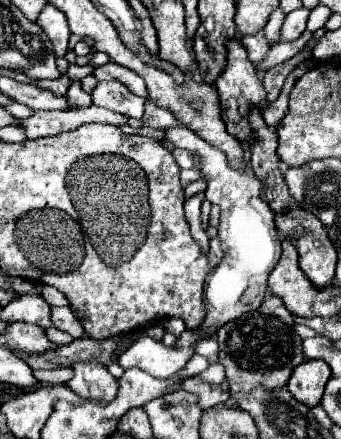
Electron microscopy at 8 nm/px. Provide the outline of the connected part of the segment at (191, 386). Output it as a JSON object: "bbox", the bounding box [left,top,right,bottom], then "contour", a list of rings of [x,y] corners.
{"bbox":[181,376,229,410],"contour":[[[191,376],[191,378],[183,380],[181,388],[187,390],[187,392],[197,394],[199,404],[201,404],[203,410],[225,404],[227,398],[229,398],[229,382],[227,380],[223,380],[221,384],[209,384],[209,382],[201,380],[199,376]]]}

